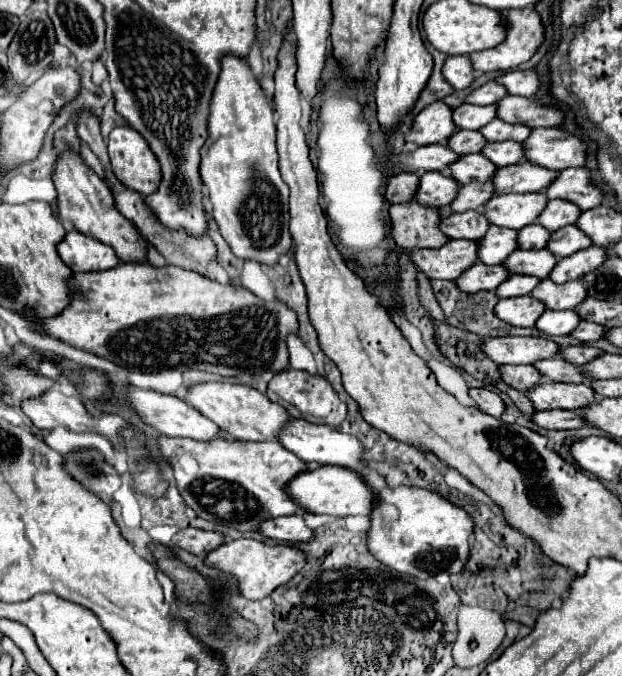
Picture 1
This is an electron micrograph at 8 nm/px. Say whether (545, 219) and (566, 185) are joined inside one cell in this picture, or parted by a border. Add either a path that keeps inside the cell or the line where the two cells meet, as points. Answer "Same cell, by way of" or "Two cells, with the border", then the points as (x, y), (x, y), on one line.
Two cells, with the border (549, 200), (569, 200), (569, 203), (577, 204), (577, 207), (580, 207), (581, 209), (583, 209), (583, 211)

